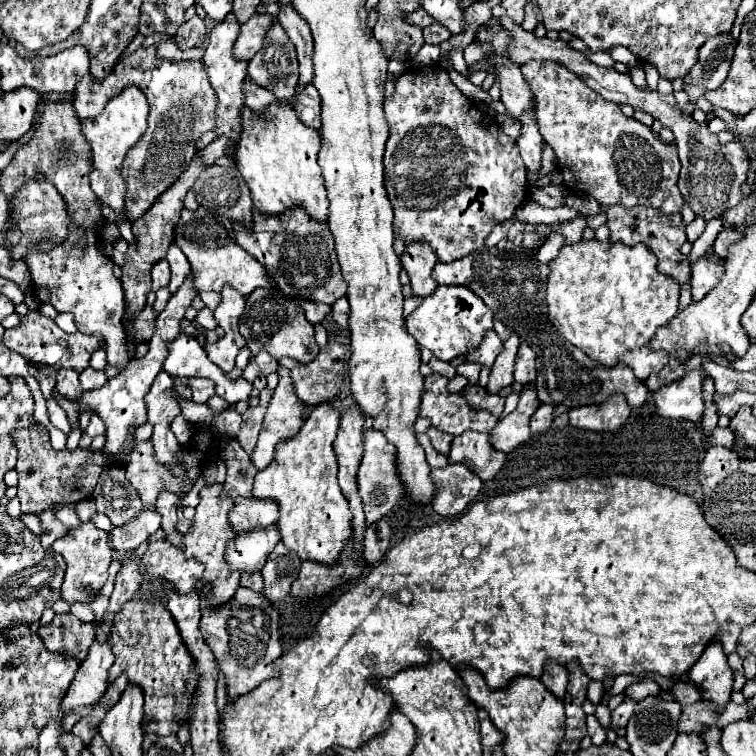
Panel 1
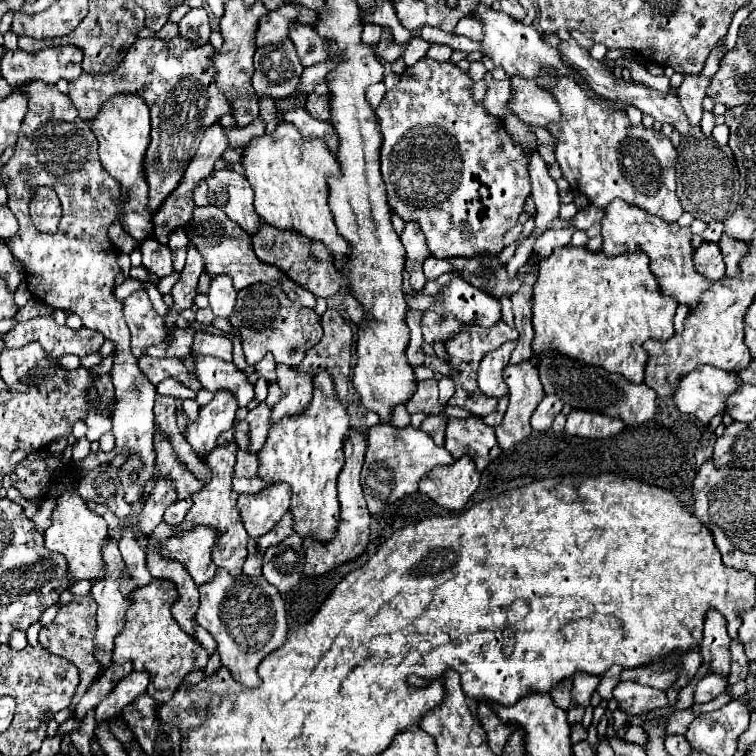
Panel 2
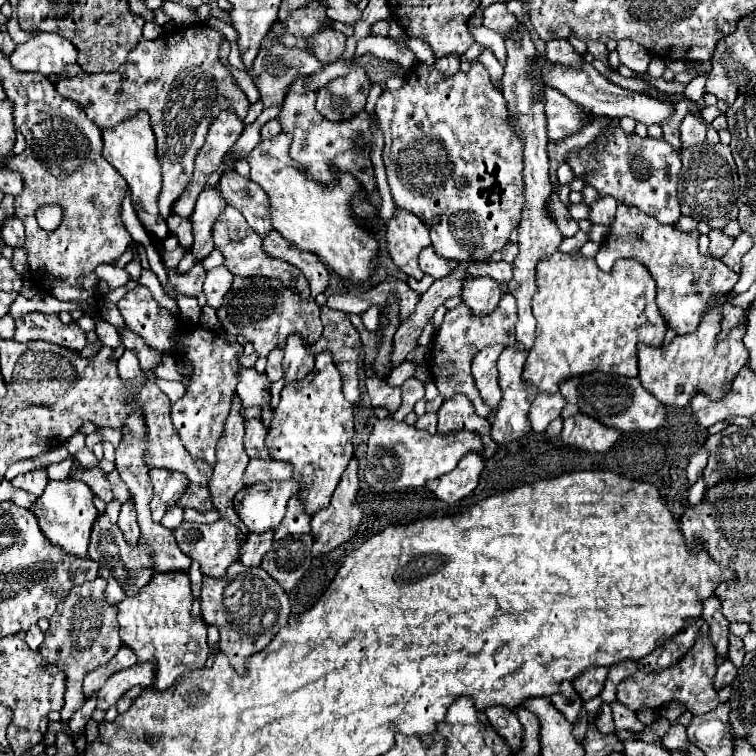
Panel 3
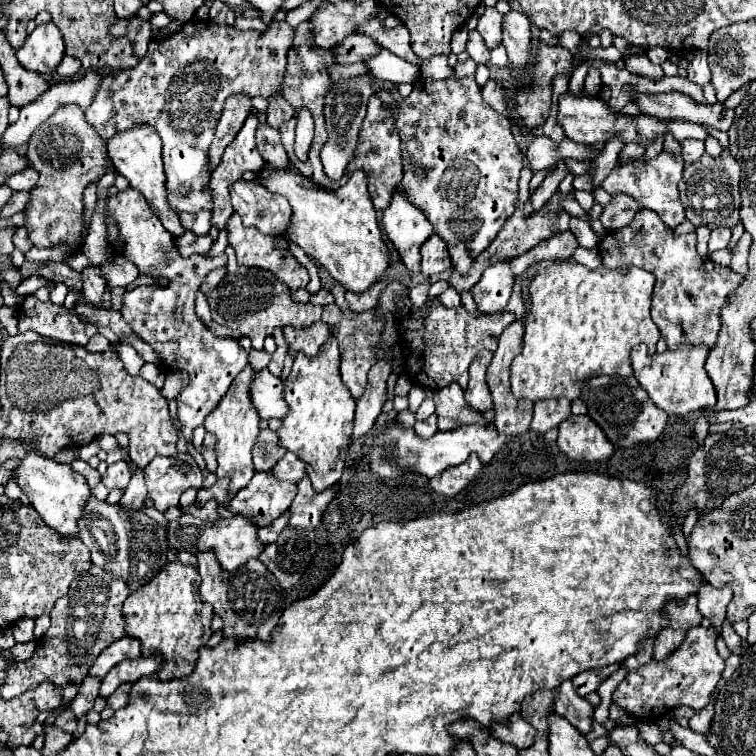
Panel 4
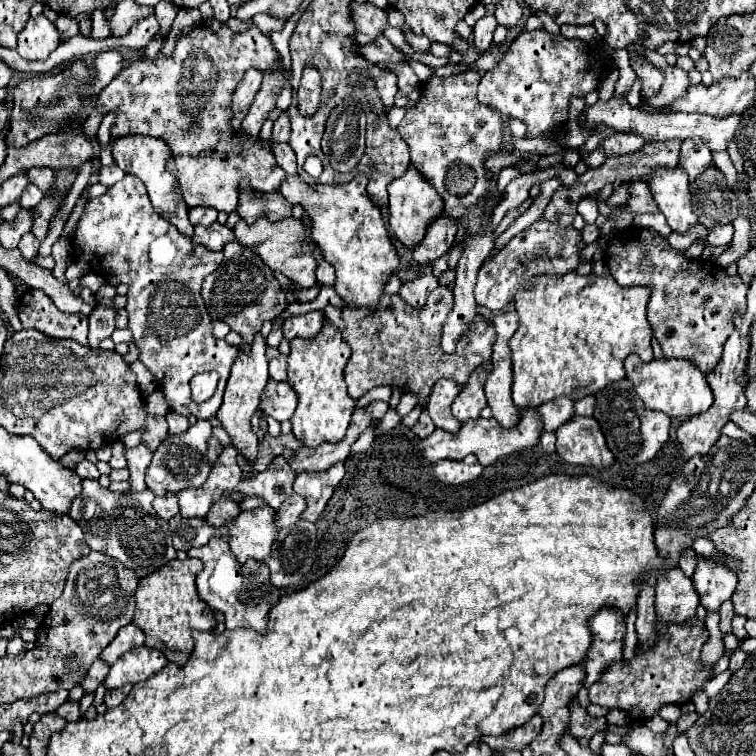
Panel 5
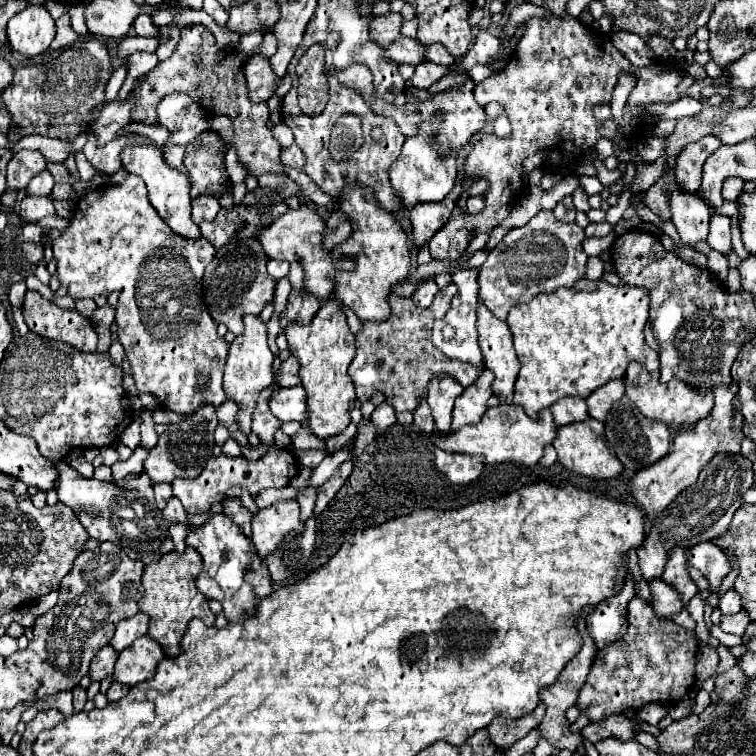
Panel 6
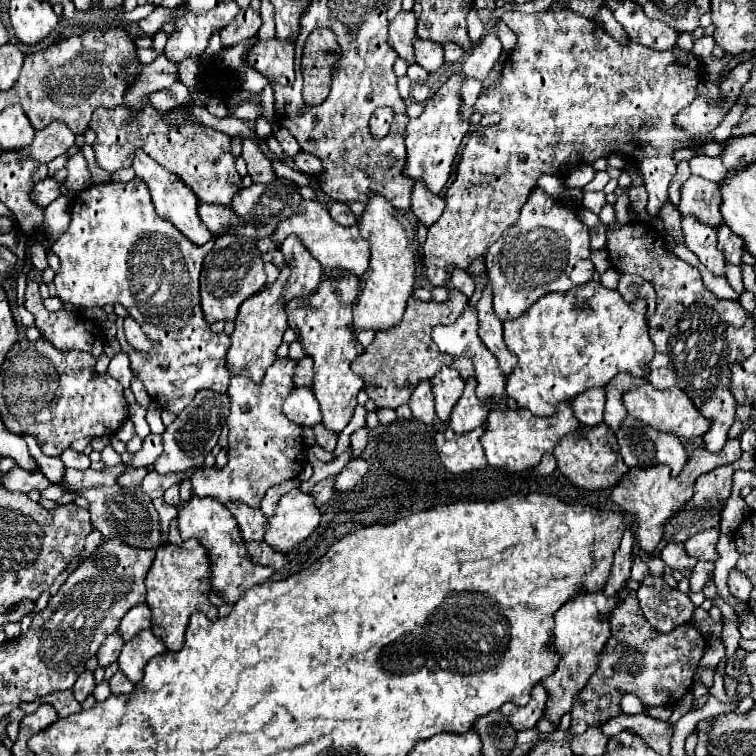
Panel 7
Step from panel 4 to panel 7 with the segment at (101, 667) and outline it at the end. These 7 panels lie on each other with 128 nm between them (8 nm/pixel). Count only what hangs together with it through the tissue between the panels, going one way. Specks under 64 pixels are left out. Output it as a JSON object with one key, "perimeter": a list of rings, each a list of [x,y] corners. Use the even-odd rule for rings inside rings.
{"perimeter":[[[136,604],[134,608],[130,608],[126,614],[124,614],[124,618],[122,618],[122,622],[120,622],[120,636],[124,638],[124,640],[130,640],[132,636],[136,636],[140,630],[144,630],[144,628],[150,628],[150,616],[152,612],[150,612],[150,608],[148,608],[148,604]]]}

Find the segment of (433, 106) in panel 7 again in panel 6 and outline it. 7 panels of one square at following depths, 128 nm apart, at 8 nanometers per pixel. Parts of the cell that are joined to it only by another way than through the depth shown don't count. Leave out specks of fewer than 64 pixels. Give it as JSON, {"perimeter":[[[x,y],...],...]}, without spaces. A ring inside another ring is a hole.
{"perimeter":[[[436,112],[432,120],[424,120],[424,124],[420,124],[420,132],[406,138],[402,154],[390,166],[390,182],[394,190],[402,196],[406,208],[412,208],[416,202],[438,202],[454,188],[458,156],[440,156],[440,152],[432,148],[432,136],[436,136],[440,120],[444,120],[444,112]]]}

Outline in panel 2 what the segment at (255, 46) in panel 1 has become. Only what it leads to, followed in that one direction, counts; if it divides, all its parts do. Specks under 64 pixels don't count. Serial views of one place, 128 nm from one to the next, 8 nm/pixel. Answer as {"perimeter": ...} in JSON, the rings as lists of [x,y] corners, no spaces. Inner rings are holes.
{"perimeter":[[[288,2],[280,10],[268,12],[260,24],[258,24],[258,34],[256,34],[256,44],[266,46],[266,44],[278,44],[280,40],[290,38],[290,24],[298,22],[298,4]]]}

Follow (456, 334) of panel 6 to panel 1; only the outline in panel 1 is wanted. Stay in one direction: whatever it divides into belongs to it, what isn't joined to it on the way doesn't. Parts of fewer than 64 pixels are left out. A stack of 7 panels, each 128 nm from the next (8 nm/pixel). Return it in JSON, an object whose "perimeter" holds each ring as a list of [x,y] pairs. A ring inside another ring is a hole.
{"perimeter":[[[430,64],[430,66],[416,66],[416,68],[410,68],[408,72],[404,72],[398,80],[396,80],[396,90],[390,98],[384,100],[384,116],[386,116],[386,122],[390,126],[390,136],[388,136],[388,142],[386,142],[386,152],[384,152],[384,184],[386,184],[386,192],[388,192],[388,198],[392,202],[392,208],[394,208],[394,230],[396,234],[400,234],[404,238],[404,242],[408,244],[410,240],[412,242],[428,242],[432,246],[432,250],[436,252],[438,260],[440,262],[452,262],[452,260],[458,260],[458,258],[464,258],[468,256],[470,252],[478,250],[480,246],[484,246],[484,240],[488,238],[488,234],[492,232],[492,228],[508,218],[514,216],[516,208],[520,204],[524,204],[524,200],[528,198],[528,180],[526,180],[526,168],[524,168],[524,162],[520,160],[520,150],[518,150],[518,142],[514,138],[510,138],[508,134],[502,132],[500,124],[486,116],[484,112],[480,112],[474,102],[470,98],[466,98],[458,86],[450,80],[448,72],[440,66],[440,64]]]}

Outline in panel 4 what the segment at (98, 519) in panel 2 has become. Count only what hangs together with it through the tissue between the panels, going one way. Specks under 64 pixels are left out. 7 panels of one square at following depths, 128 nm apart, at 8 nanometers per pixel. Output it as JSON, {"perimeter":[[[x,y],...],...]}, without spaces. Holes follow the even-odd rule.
{"perimeter":[[[24,444],[26,454],[20,458],[20,464],[12,470],[12,480],[22,488],[28,496],[32,508],[42,516],[42,520],[64,536],[76,536],[78,526],[76,520],[82,516],[84,504],[90,496],[90,488],[82,474],[74,472],[70,464],[58,464],[56,460],[36,452],[36,444]]]}

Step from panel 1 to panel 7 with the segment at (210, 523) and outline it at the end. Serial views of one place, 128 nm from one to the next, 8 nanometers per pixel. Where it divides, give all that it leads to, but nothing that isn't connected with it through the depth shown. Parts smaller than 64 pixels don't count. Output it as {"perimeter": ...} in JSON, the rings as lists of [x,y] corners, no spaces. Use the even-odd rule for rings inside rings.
{"perimeter":[[[284,264],[280,268],[280,276],[274,284],[266,286],[264,290],[256,292],[250,296],[250,300],[244,300],[244,304],[238,310],[236,316],[236,328],[232,334],[232,346],[226,354],[228,366],[232,368],[232,372],[246,368],[252,376],[254,382],[260,382],[266,368],[276,360],[276,350],[282,342],[282,334],[288,328],[286,322],[286,312],[284,312],[284,300],[282,300],[282,292],[284,286],[288,286],[288,276],[292,274],[292,264]]]}

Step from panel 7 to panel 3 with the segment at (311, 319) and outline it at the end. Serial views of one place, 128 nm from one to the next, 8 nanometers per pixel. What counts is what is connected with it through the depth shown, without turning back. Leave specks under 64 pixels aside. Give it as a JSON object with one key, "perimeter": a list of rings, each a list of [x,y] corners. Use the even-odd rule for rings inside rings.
{"perimeter":[[[320,352],[320,356],[316,356],[312,380],[300,380],[296,388],[282,390],[268,428],[266,444],[274,460],[292,462],[292,476],[300,484],[298,496],[302,498],[308,514],[318,512],[330,502],[344,468],[352,460],[352,436],[354,406],[342,394],[342,378],[332,356],[328,356],[328,352]]]}

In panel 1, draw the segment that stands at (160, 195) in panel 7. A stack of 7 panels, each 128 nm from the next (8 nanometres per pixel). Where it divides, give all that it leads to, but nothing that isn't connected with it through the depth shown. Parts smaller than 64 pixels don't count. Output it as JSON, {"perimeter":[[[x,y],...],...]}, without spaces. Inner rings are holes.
{"perimeter":[[[128,86],[128,88],[124,88],[124,92],[120,92],[106,104],[102,114],[82,122],[82,134],[86,136],[86,140],[92,146],[90,186],[92,186],[94,194],[98,196],[98,200],[102,200],[106,206],[110,206],[122,222],[128,222],[128,214],[124,208],[126,184],[122,178],[122,160],[128,154],[128,150],[140,140],[140,136],[144,136],[144,132],[148,128],[148,110],[150,108],[148,108],[148,100],[146,100],[144,92],[136,86]]]}

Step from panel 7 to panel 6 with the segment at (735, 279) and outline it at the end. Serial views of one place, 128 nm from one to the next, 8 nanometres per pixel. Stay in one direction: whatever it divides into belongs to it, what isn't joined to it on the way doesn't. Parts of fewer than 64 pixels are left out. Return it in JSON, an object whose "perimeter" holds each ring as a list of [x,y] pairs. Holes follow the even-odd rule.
{"perimeter":[[[706,242],[696,244],[696,250],[700,250],[700,252],[706,254],[706,258],[708,258],[708,270],[724,282],[726,276],[728,276],[728,270],[730,270],[730,268],[728,268],[728,260],[726,260],[726,256],[720,254],[720,252],[716,252],[716,250],[712,250],[712,248],[708,248]]]}

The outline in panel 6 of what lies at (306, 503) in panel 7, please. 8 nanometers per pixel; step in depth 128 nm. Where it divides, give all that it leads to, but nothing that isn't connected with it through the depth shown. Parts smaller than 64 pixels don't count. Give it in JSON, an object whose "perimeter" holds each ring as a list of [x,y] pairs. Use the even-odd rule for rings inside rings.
{"perimeter":[[[296,500],[276,502],[270,508],[258,510],[252,518],[252,542],[260,558],[266,558],[276,550],[278,540],[288,532],[302,532],[304,522],[300,520],[300,506]]]}

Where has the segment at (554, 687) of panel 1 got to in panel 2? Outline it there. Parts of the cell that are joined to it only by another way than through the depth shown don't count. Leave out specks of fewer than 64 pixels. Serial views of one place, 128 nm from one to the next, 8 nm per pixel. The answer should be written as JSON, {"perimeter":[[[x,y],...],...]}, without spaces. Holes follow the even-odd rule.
{"perimeter":[[[572,678],[564,680],[564,684],[560,684],[558,688],[554,688],[554,690],[550,692],[554,704],[560,706],[562,710],[568,710],[568,708],[570,708],[570,690],[572,690]]]}

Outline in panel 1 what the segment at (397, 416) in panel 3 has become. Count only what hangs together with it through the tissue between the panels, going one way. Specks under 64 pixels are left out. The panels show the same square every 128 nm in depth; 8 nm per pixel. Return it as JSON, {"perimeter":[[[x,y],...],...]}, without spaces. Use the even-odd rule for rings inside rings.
{"perimeter":[[[430,374],[424,378],[424,396],[420,402],[420,416],[428,418],[432,426],[458,436],[466,430],[490,432],[498,418],[490,412],[472,410],[462,394],[446,392],[448,380],[440,374]]]}

